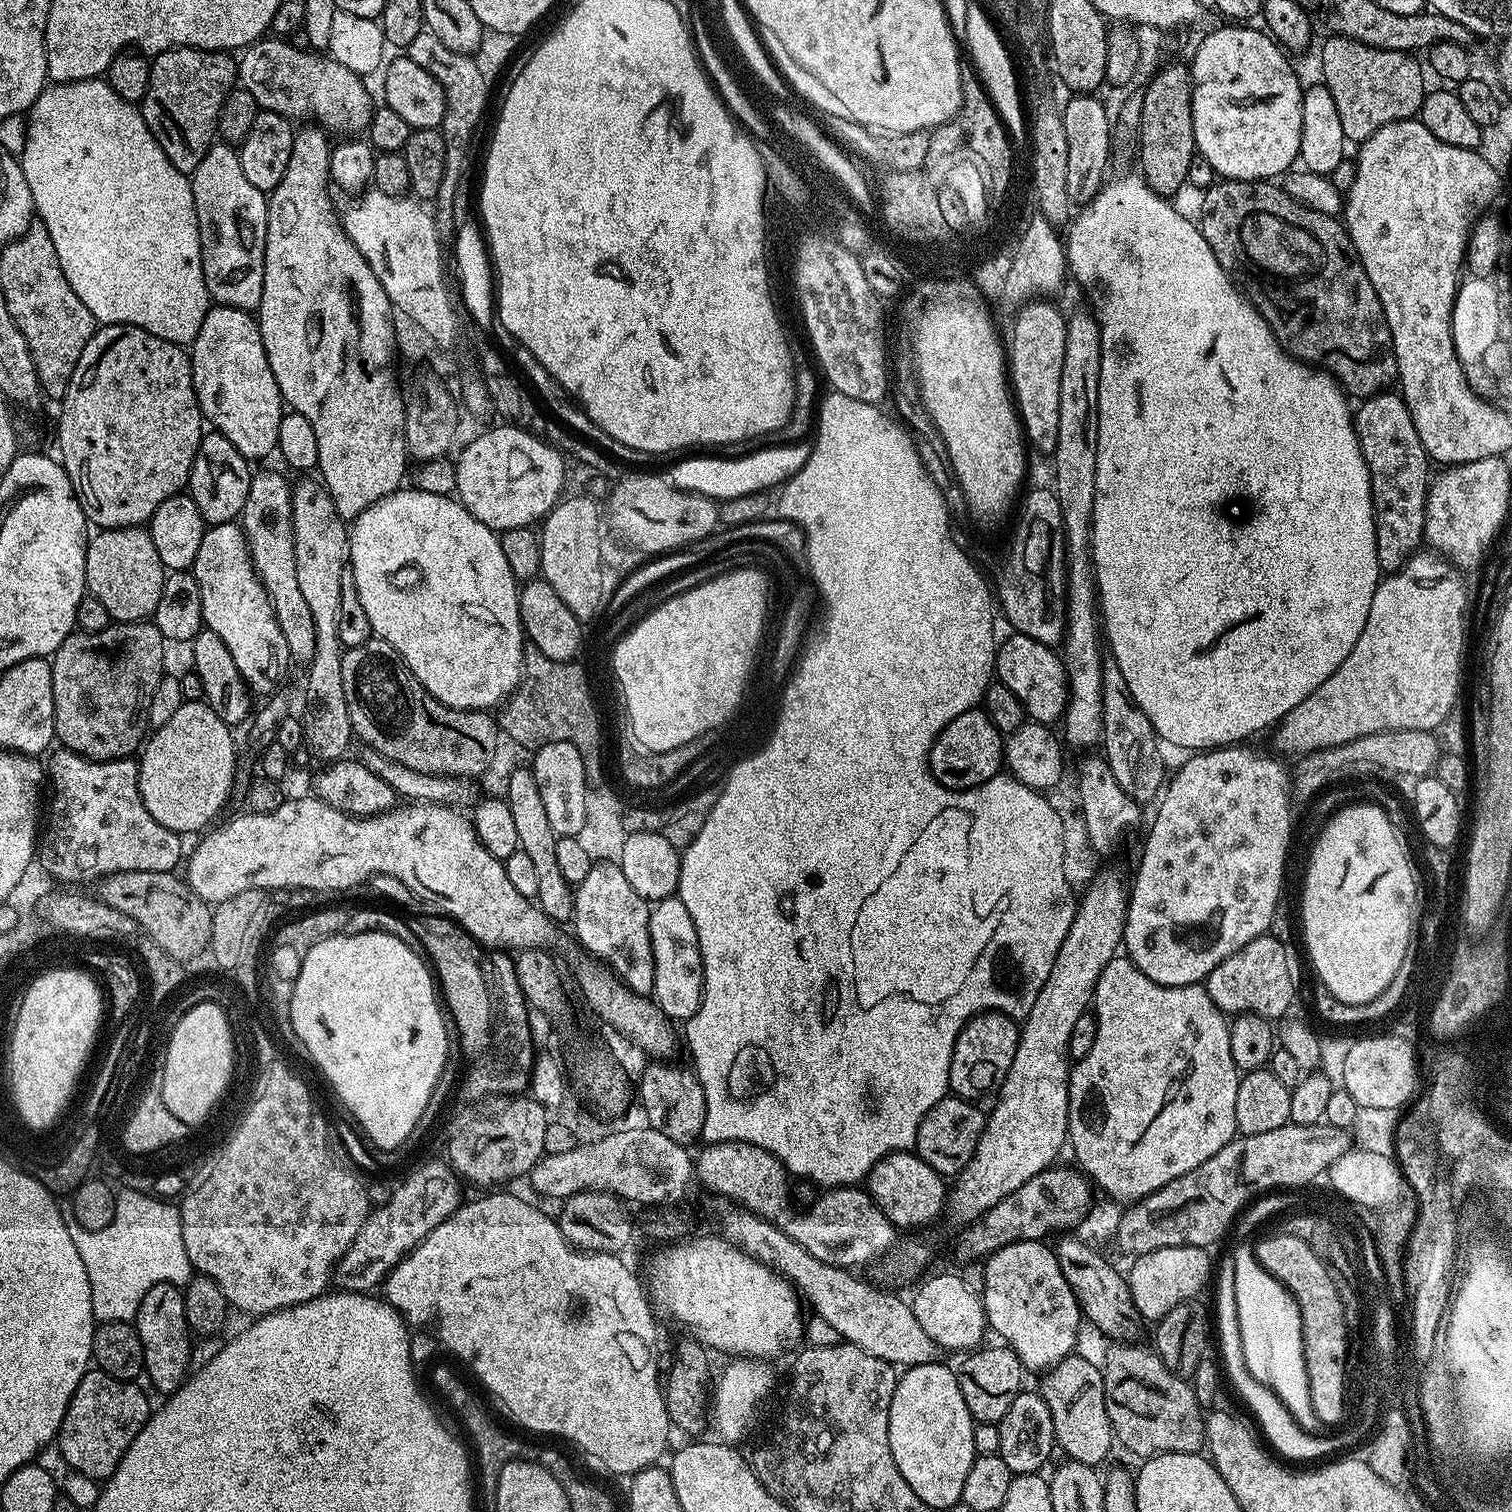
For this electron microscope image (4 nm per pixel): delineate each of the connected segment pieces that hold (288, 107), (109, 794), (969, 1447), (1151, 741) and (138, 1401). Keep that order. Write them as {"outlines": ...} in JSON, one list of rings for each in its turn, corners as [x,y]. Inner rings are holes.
{"outlines":[[[[261,38],[254,44],[248,45],[238,56],[238,84],[249,91],[254,101],[265,112],[277,112],[289,118],[297,118],[303,112],[317,112],[320,116],[345,116],[352,124],[367,125],[374,107],[373,101],[368,101],[368,92],[364,89],[361,73],[351,72],[338,61],[325,58],[311,51],[303,52],[295,49],[284,38]]],[[[67,750],[53,751],[51,753],[52,761],[46,764],[46,780],[52,783],[52,805],[48,808],[48,829],[43,829],[42,835],[38,840],[38,864],[45,868],[52,876],[57,876],[60,880],[89,880],[106,876],[110,872],[171,872],[177,867],[176,863],[180,860],[180,840],[181,837],[177,833],[170,831],[166,826],[162,826],[150,814],[150,810],[146,810],[146,806],[142,802],[142,794],[140,793],[140,769],[137,761],[132,758],[123,760],[90,760],[86,756],[79,756],[76,752]]],[[[944,1362],[914,1365],[905,1367],[897,1379],[894,1398],[890,1402],[890,1454],[894,1454],[894,1462],[898,1470],[902,1470],[902,1478],[910,1482],[910,1490],[926,1502],[934,1510],[947,1510],[950,1506],[961,1503],[962,1486],[966,1486],[966,1474],[970,1474],[970,1466],[977,1458],[974,1450],[974,1430],[976,1424],[970,1410],[966,1406],[966,1398],[962,1398],[960,1383],[953,1369],[948,1369]]],[[[1111,658],[1105,659],[1103,674],[1104,690],[1104,735],[1102,737],[1102,749],[1104,756],[1108,759],[1107,769],[1112,771],[1118,786],[1126,790],[1130,799],[1137,804],[1147,805],[1147,800],[1155,801],[1161,795],[1166,784],[1166,772],[1164,776],[1164,756],[1160,753],[1162,741],[1156,735],[1155,726],[1151,724],[1150,718],[1139,708],[1138,702],[1131,696],[1130,687],[1126,686],[1126,678],[1122,678],[1122,670],[1118,670],[1118,662]]],[[[89,1370],[82,1382],[78,1382],[78,1390],[74,1390],[74,1398],[70,1398],[70,1406],[62,1418],[58,1433],[60,1452],[71,1471],[86,1474],[86,1478],[94,1478],[97,1482],[108,1480],[114,1474],[118,1462],[122,1462],[122,1454],[126,1454],[130,1442],[134,1442],[138,1430],[142,1430],[150,1415],[148,1396],[138,1385],[139,1383],[119,1380],[99,1370]]]]}

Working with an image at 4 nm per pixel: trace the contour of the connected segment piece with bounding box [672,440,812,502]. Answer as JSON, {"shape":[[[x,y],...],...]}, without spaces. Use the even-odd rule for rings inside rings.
{"shape":[[[803,440],[795,444],[764,448],[740,459],[716,459],[713,456],[698,454],[696,458],[679,459],[672,466],[676,469],[674,478],[678,484],[708,492],[716,501],[725,502],[742,495],[769,491],[787,483],[808,460],[811,449],[811,445]]]}

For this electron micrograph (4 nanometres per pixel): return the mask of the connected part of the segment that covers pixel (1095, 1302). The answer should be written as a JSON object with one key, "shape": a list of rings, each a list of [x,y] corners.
{"shape":[[[1064,1236],[1057,1244],[1054,1251],[1058,1262],[1062,1266],[1062,1274],[1080,1304],[1080,1311],[1100,1332],[1108,1332],[1112,1324],[1119,1320],[1137,1319],[1136,1307],[1128,1289],[1128,1282],[1123,1271],[1115,1268],[1113,1261],[1103,1255],[1093,1256],[1085,1248],[1085,1239],[1080,1236]]]}

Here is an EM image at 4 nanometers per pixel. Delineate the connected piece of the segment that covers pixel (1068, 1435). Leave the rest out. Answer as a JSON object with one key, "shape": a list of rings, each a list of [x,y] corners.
{"shape":[[[1084,1356],[1066,1357],[1043,1377],[1044,1385],[1038,1388],[1046,1406],[1050,1406],[1050,1418],[1054,1418],[1054,1434],[1057,1445],[1064,1447],[1064,1456],[1093,1466],[1108,1456],[1114,1445],[1110,1418],[1106,1414],[1104,1397],[1104,1373]]]}

